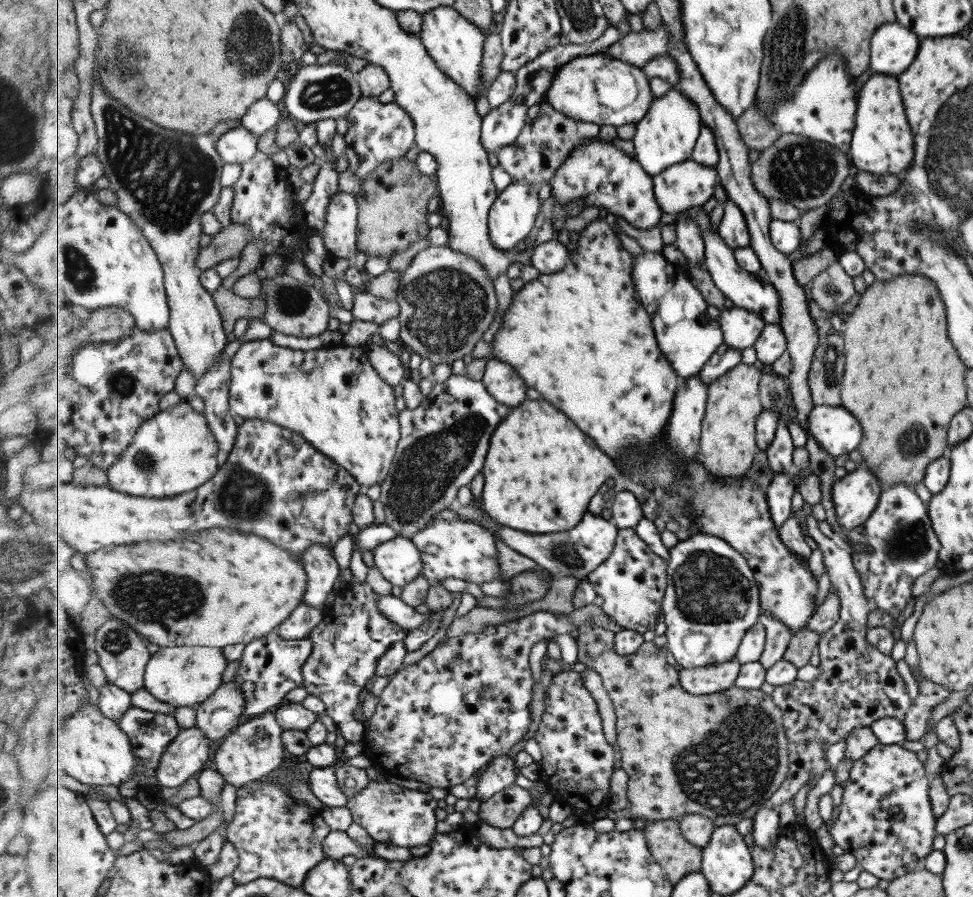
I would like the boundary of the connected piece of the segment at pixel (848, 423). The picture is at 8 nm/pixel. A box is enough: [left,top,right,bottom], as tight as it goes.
[809,405,862,459]

